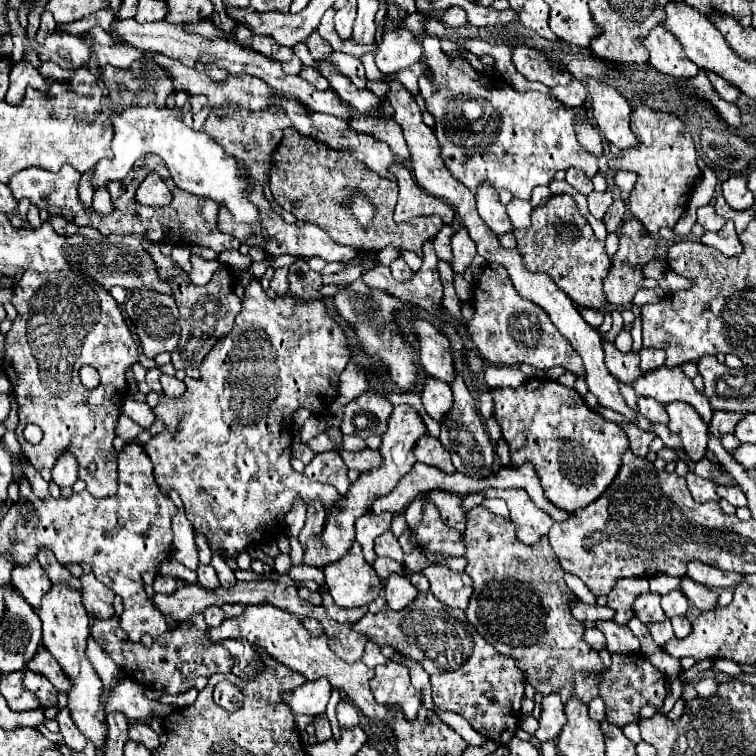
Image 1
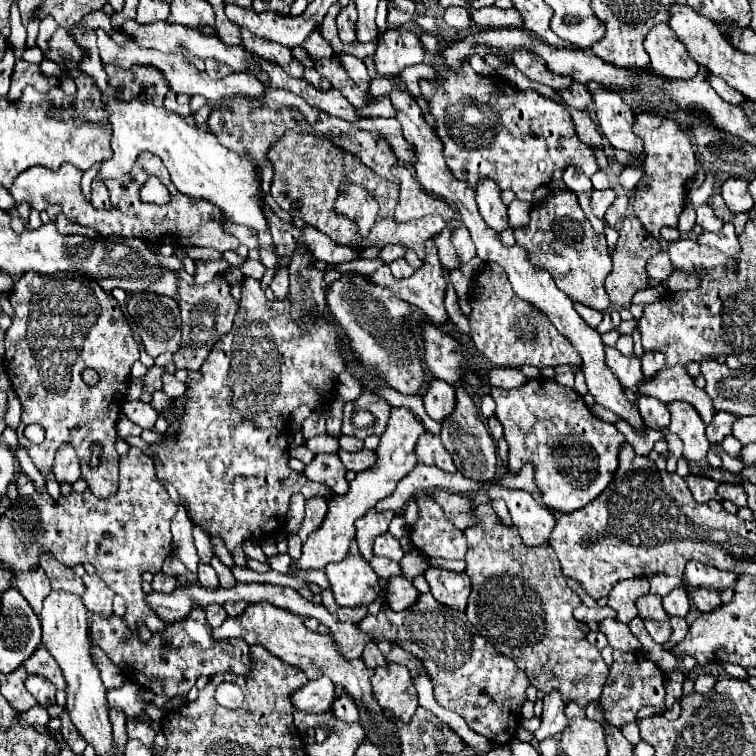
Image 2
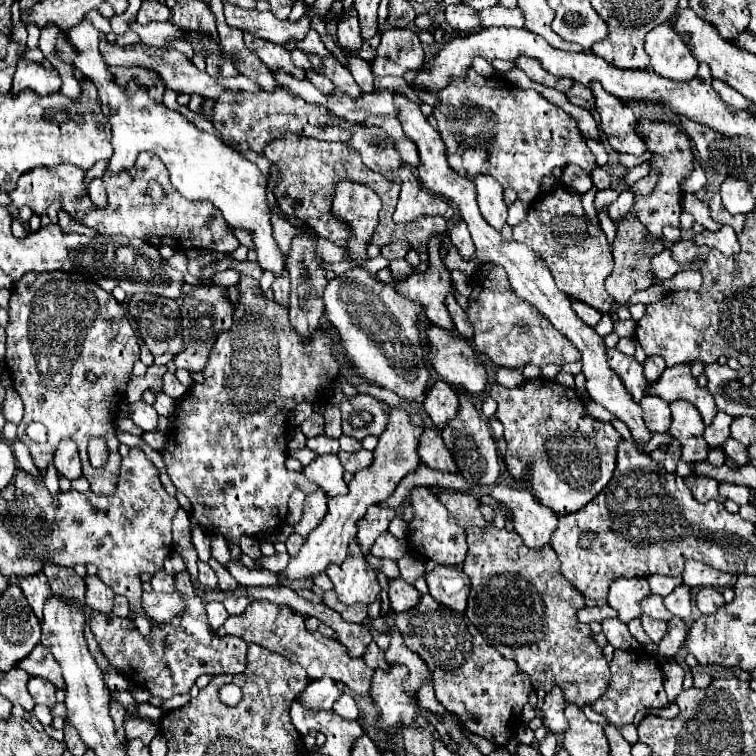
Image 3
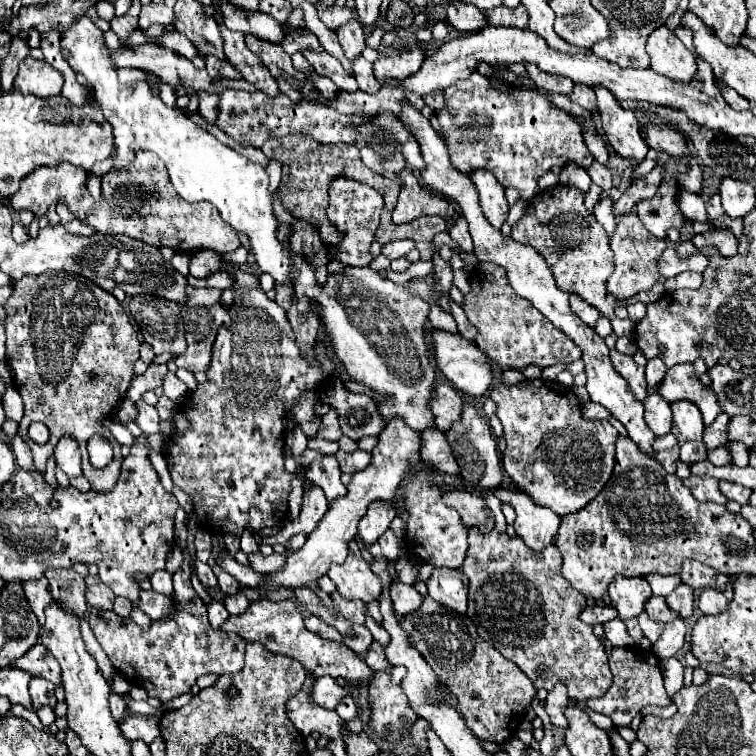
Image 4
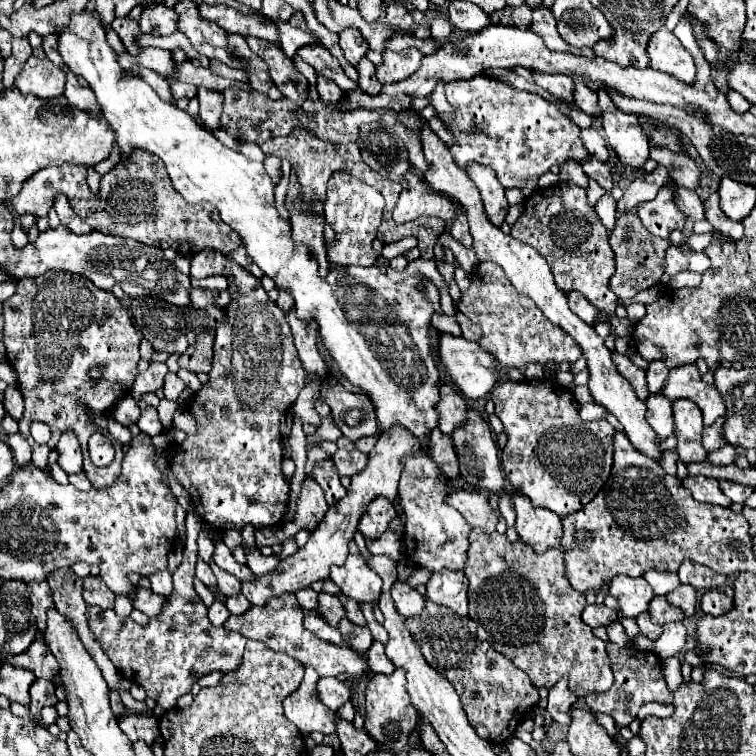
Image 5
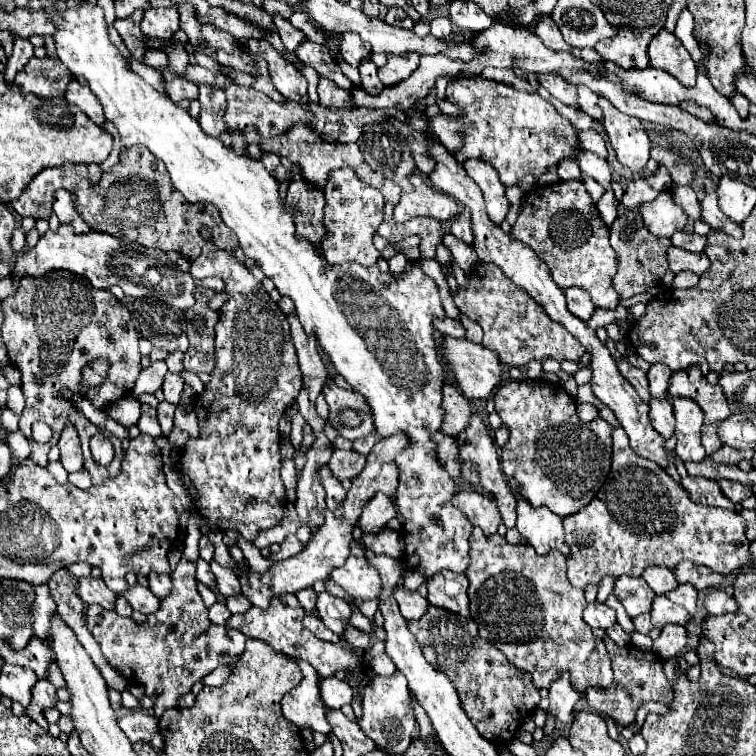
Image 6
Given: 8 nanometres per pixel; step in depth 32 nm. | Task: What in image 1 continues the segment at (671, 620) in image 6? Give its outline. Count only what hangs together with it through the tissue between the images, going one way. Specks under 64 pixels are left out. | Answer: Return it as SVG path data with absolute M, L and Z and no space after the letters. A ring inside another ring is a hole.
M648 592L648 594L638 596L638 600L634 602L634 612L636 612L636 618L640 618L644 624L666 620L664 610L660 608L660 596L658 594Z

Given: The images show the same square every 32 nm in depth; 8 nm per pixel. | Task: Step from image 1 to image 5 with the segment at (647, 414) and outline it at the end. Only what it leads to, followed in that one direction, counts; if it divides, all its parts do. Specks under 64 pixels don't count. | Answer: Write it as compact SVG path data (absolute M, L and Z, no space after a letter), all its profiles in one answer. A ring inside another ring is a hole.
M650 396L646 400L648 404L648 414L646 420L658 432L658 436L668 438L674 430L674 418L672 418L672 402L664 396Z

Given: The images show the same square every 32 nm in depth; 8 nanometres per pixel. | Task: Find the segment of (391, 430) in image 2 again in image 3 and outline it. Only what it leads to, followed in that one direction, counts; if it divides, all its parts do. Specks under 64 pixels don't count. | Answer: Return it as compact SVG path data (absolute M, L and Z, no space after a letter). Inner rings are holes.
M402 412L390 414L388 426L380 436L378 446L374 448L374 460L372 460L370 468L354 474L352 482L348 484L348 490L350 490L348 494L336 496L334 500L328 500L328 512L322 518L322 522L318 524L318 528L314 528L308 534L300 552L296 556L290 556L286 570L278 574L282 580L310 580L312 576L326 572L326 568L330 564L342 564L344 562L344 558L348 554L348 544L358 532L356 522L366 514L366 508L370 504L388 500L394 494L398 482L408 472L418 468L418 464L420 464L420 458L418 458L420 434L422 434L422 428L414 428L410 424L410 420L406 420L406 416L402 416Z

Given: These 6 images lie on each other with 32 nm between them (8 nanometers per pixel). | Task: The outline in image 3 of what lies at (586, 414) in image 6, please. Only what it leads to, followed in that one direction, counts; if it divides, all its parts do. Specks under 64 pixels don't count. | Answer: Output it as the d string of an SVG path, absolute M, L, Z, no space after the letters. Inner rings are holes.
M586 402L586 414L588 414L590 418L596 418L596 420L606 420L606 422L614 420L612 412L604 410L600 404L594 404L594 402Z

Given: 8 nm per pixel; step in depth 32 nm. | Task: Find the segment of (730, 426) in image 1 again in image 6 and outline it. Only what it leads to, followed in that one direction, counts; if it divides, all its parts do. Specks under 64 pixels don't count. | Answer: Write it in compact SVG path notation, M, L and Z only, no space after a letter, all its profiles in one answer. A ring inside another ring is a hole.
M710 424L710 426L704 426L704 428L702 428L702 446L704 446L704 450L706 450L706 456L714 454L714 452L722 446L722 442L718 442L716 426L718 426L718 424Z

